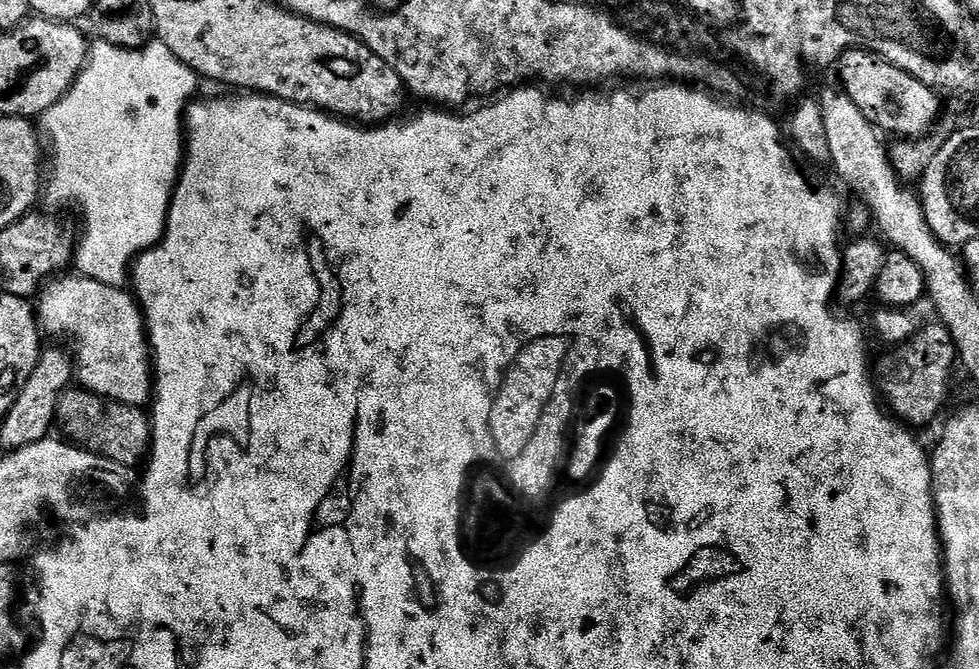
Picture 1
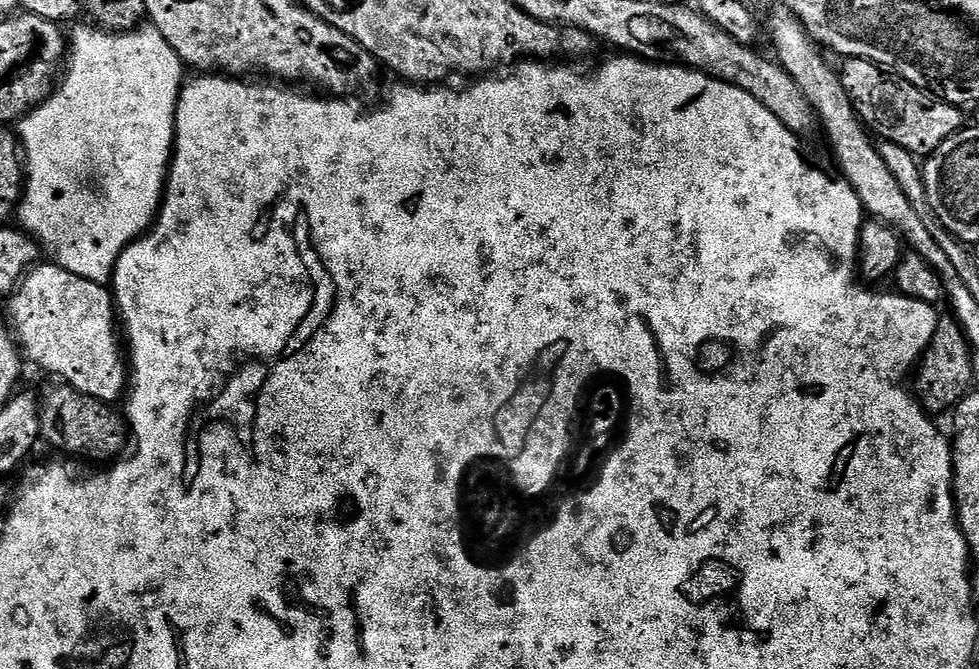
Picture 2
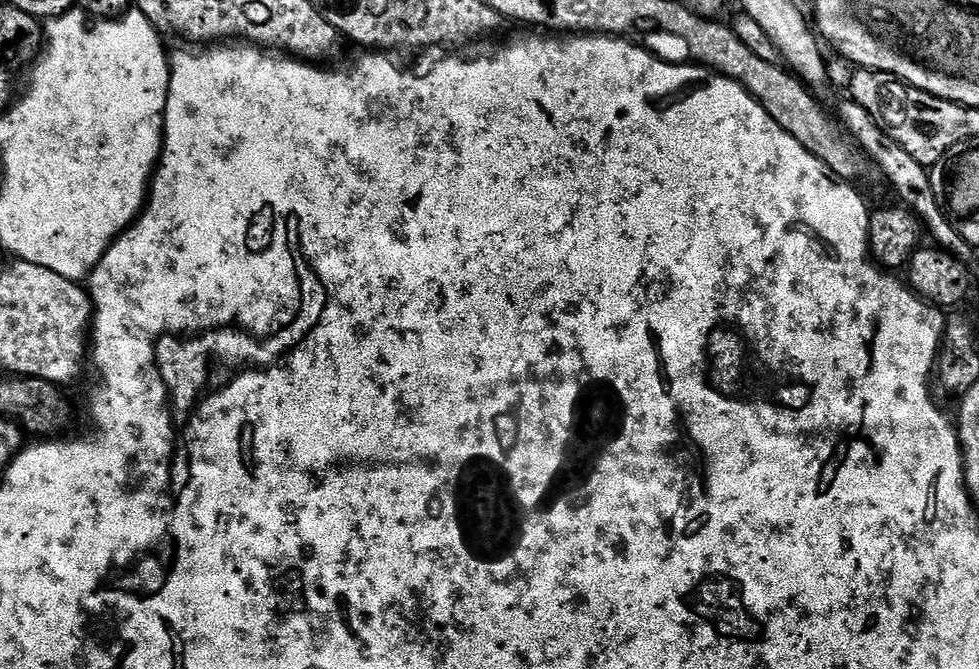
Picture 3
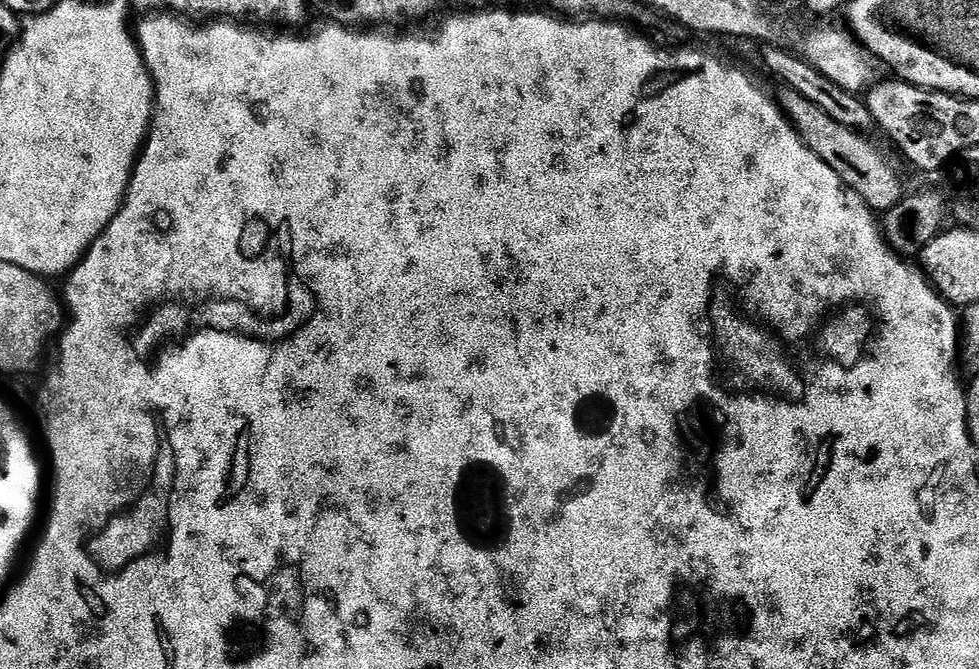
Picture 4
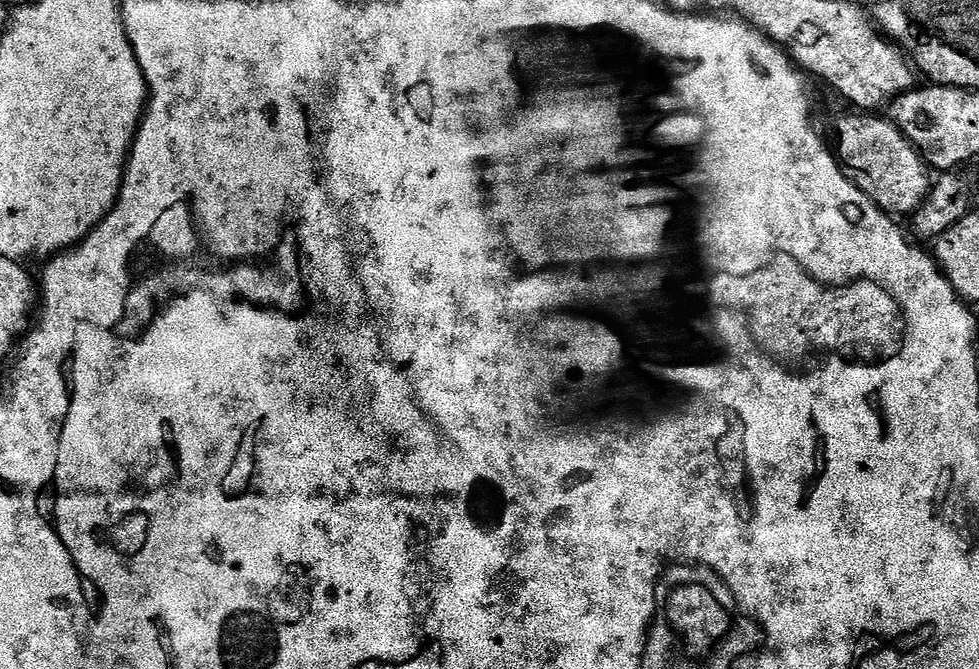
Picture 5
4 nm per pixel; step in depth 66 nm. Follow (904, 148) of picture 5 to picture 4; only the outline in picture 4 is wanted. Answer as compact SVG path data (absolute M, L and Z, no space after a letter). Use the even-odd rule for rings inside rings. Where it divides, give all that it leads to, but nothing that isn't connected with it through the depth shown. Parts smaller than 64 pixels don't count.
M784 86L779 90L780 108L800 135L802 143L814 150L814 154L818 154L818 158L822 158L822 162L826 162L826 166L830 166L830 170L834 170L834 174L842 178L846 187L854 189L873 212L888 212L904 199L906 190L900 181L899 170L892 165L891 158L871 140L871 135L856 132L850 126L844 126L842 122L834 122L834 118L830 118L830 114L826 114L822 106L814 106L814 102L802 98L802 94L798 94L793 88Z

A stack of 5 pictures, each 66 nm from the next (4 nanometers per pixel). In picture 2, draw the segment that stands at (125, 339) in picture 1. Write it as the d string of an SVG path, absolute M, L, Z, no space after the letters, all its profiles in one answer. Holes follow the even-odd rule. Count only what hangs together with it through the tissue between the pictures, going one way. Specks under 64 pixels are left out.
M40 262L35 265L20 281L15 292L7 297L8 318L7 323L10 325L10 331L15 339L16 344L22 353L23 359L28 360L36 368L41 368L44 372L49 372L52 376L57 376L57 381L63 382L65 385L72 387L76 391L80 391L83 395L89 395L90 398L102 400L105 402L116 402L116 400L125 395L126 389L130 384L130 368L126 363L125 353L122 351L122 340L118 335L118 316L114 311L114 301L109 289L103 284L95 284L86 278L78 278L78 274L70 274L70 270L60 268L51 262Z

